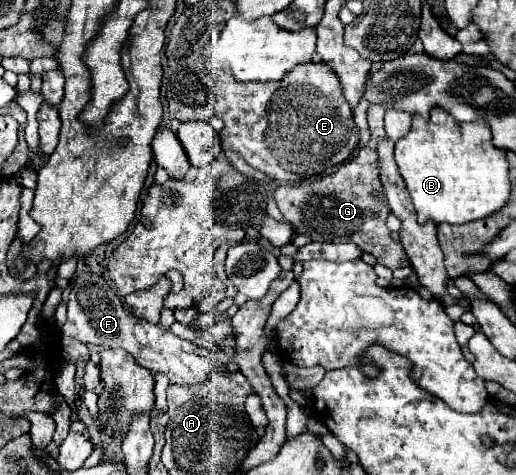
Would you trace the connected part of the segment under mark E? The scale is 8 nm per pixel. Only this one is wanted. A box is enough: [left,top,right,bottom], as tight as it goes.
[210,63,358,183]

